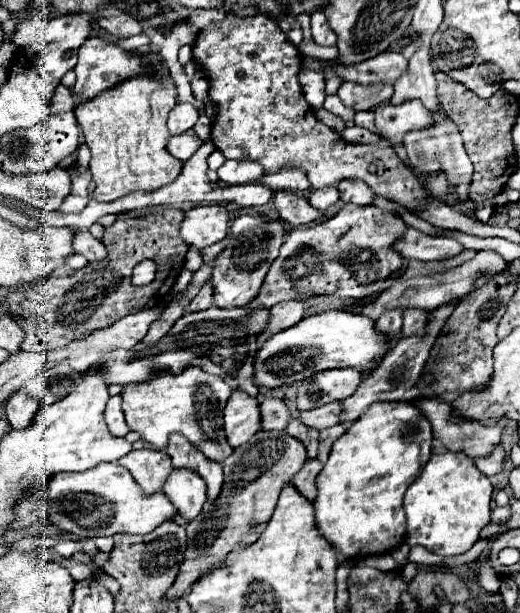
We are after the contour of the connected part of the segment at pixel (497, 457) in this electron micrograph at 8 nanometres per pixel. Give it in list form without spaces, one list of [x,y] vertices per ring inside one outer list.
[[[498,445],[496,451],[494,451],[490,457],[476,459],[476,467],[478,467],[480,471],[484,471],[486,477],[498,475],[498,473],[502,471],[502,465],[504,465],[504,449],[502,449],[502,445]]]

